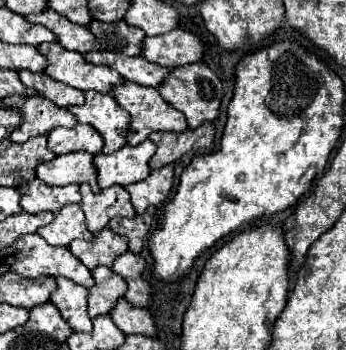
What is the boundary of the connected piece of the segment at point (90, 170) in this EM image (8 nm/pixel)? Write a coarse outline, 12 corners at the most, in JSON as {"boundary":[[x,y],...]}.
{"boundary":[[58,155],[38,165],[46,185],[82,185],[100,191],[94,155]]}

